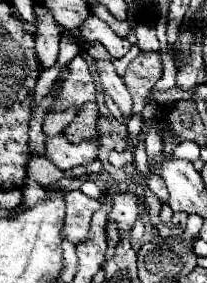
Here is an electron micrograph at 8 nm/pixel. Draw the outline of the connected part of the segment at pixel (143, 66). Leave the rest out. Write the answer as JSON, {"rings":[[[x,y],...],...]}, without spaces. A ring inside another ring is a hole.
{"rings":[[[139,53],[127,67],[127,73],[123,77],[127,89],[133,95],[135,107],[133,113],[139,115],[145,107],[145,97],[149,95],[151,87],[155,85],[155,81],[161,77],[163,69],[161,69],[161,57],[159,53]]]}

